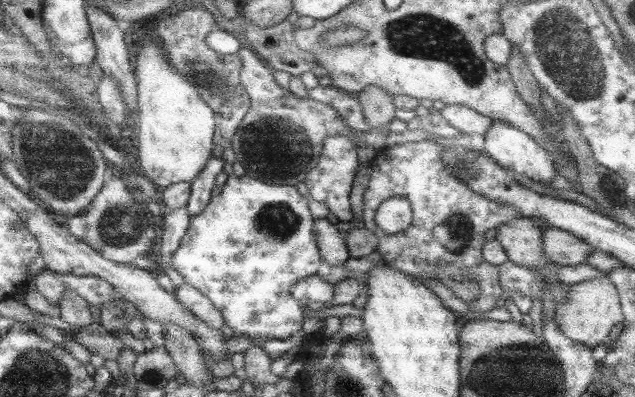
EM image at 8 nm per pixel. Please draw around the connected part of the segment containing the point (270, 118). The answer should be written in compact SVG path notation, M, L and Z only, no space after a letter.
M243 45L238 56L243 61L242 69L239 72L239 80L243 90L247 92L250 98L250 106L245 118L241 121L235 136L232 138L232 148L236 155L236 161L243 165L245 175L251 178L259 179L261 182L275 183L279 186L296 186L297 182L304 182L307 173L317 165L317 161L323 150L323 141L328 136L343 135L349 137L355 146L363 147L365 145L373 146L377 150L403 144L407 142L419 142L432 138L432 132L428 127L421 129L407 129L403 133L390 132L387 135L381 131L381 128L374 128L369 132L361 132L359 136L353 136L349 126L340 116L335 108L321 104L309 97L299 97L289 89L285 89L277 84L273 78L272 69L258 56L253 50Z

